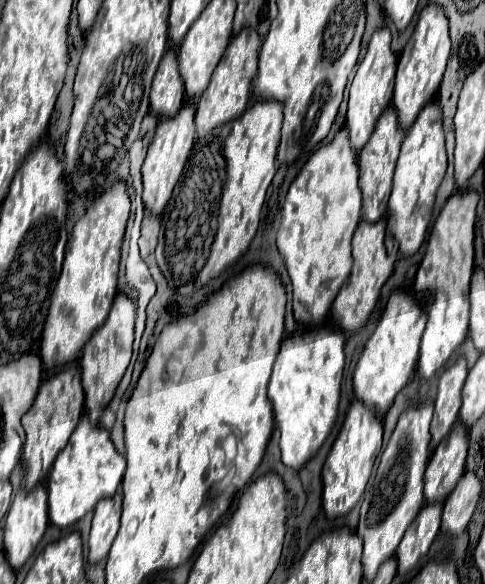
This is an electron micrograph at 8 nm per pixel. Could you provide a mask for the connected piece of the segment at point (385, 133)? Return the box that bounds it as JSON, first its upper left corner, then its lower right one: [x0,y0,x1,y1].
[359,107,405,221]

